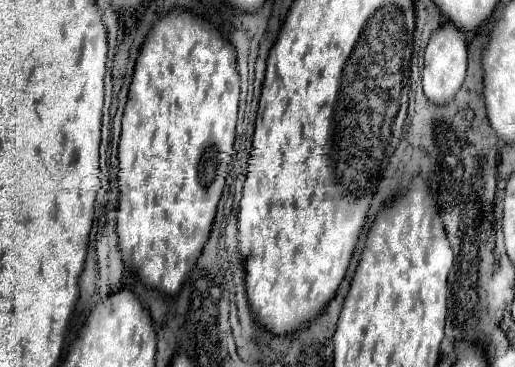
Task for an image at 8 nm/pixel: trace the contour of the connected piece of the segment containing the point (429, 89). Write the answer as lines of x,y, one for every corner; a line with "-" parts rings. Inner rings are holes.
443,23
429,39
425,49
425,67
423,67
423,91
425,97
433,103
449,103
455,93
461,89
467,71
467,39
465,33
453,27
451,23

